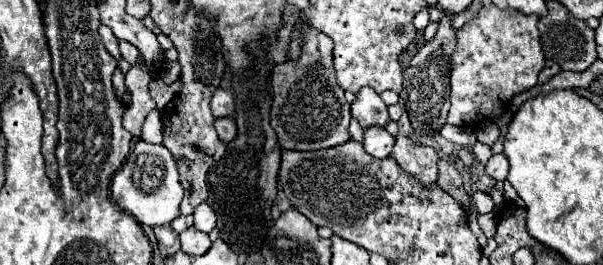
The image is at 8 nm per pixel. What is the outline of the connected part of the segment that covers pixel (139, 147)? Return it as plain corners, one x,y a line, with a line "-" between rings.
138,140
134,144
130,156
110,182
110,200
146,226
170,224
176,216
180,216
178,206
182,202
182,196
184,190
170,150
162,144
148,144
144,140

